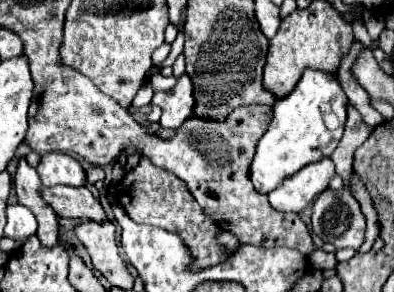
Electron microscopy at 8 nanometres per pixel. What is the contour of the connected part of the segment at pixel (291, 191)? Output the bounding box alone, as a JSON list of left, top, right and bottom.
[269,158,335,212]

